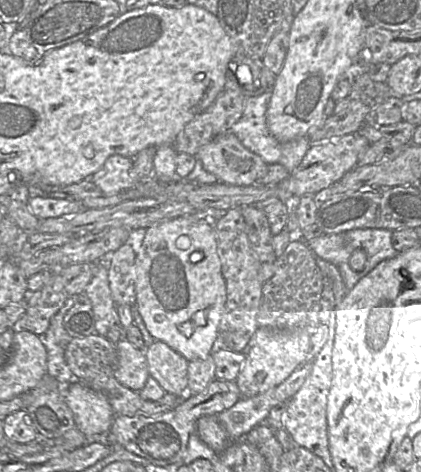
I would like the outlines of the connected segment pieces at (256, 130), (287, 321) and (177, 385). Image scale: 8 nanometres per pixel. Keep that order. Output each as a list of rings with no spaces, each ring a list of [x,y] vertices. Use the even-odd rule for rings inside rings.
[[[272,91],[247,96],[243,115],[230,128],[230,132],[235,134],[247,149],[259,155],[268,165],[281,164],[290,174],[301,163],[306,152],[313,144],[310,144],[308,136],[300,136],[288,142],[280,142],[271,134],[266,120],[266,112],[271,97]]]
[[[290,242],[284,253],[274,261],[273,276],[262,286],[262,298],[257,314],[259,327],[306,330],[312,336],[320,325],[319,311],[323,290],[323,274],[306,242]]]
[[[155,340],[145,348],[148,371],[166,393],[184,398],[188,393],[188,361],[166,343]]]

